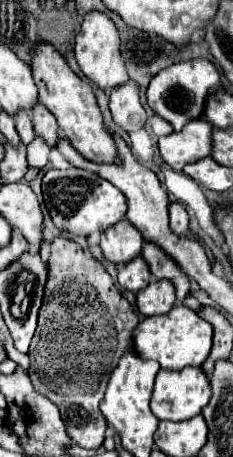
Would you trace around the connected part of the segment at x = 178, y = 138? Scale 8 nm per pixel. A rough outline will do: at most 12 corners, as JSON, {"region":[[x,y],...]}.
{"region":[[191,120],[159,138],[163,162],[181,170],[211,154],[213,126]]}

